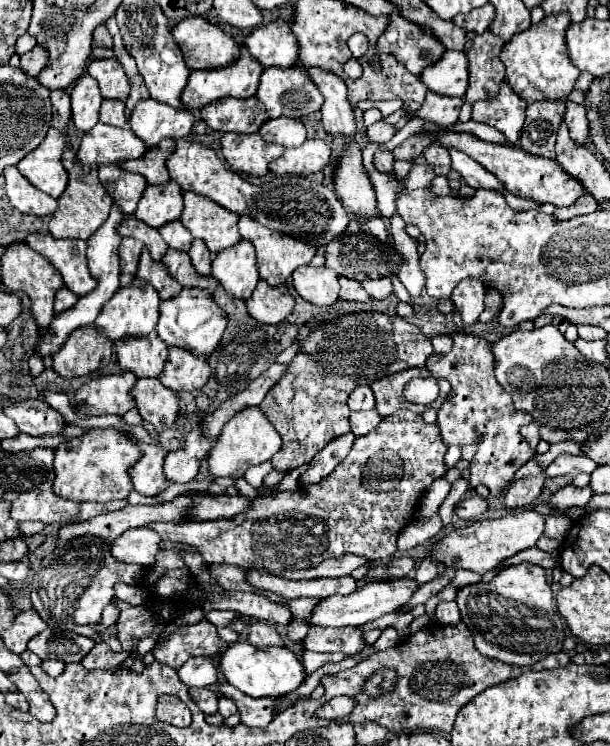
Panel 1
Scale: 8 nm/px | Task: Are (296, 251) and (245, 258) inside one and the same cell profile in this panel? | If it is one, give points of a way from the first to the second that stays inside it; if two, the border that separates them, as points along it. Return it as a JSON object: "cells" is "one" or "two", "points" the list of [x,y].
{"cells":"two","points":[[243,239],[247,240],[248,242],[251,242],[254,245],[257,258],[258,272],[261,279]]}

